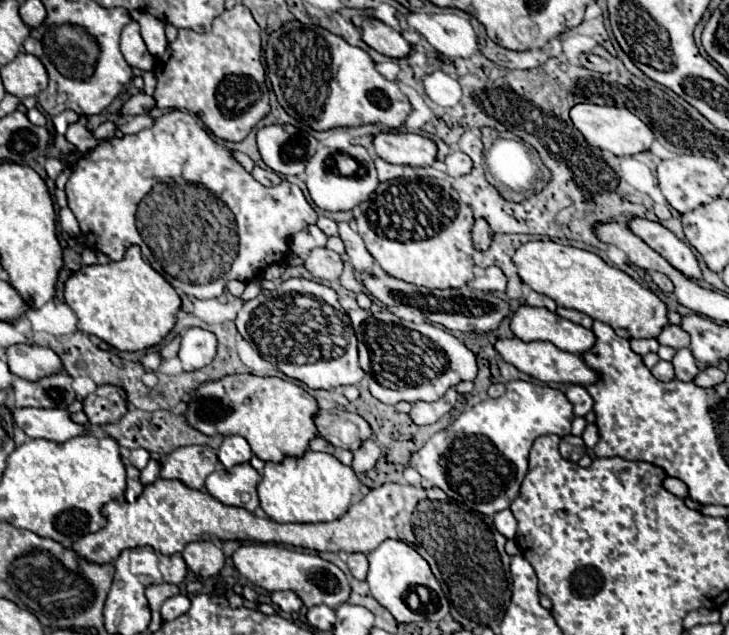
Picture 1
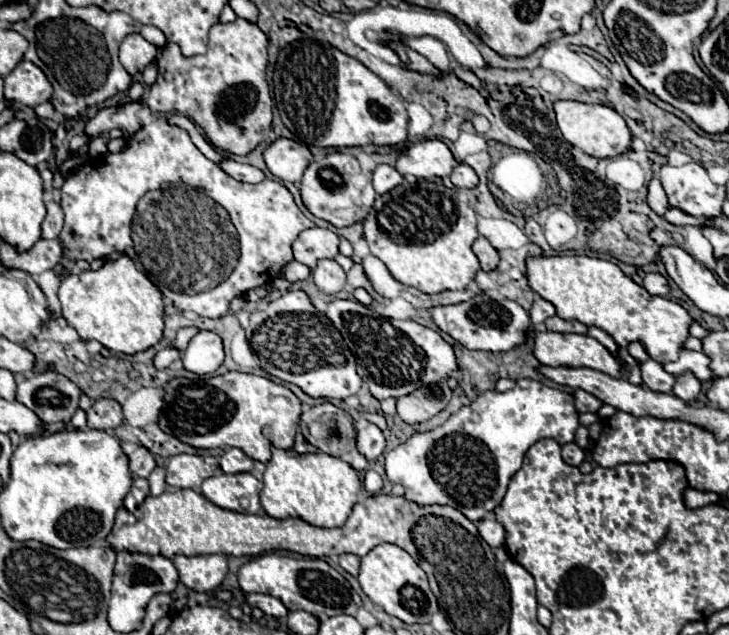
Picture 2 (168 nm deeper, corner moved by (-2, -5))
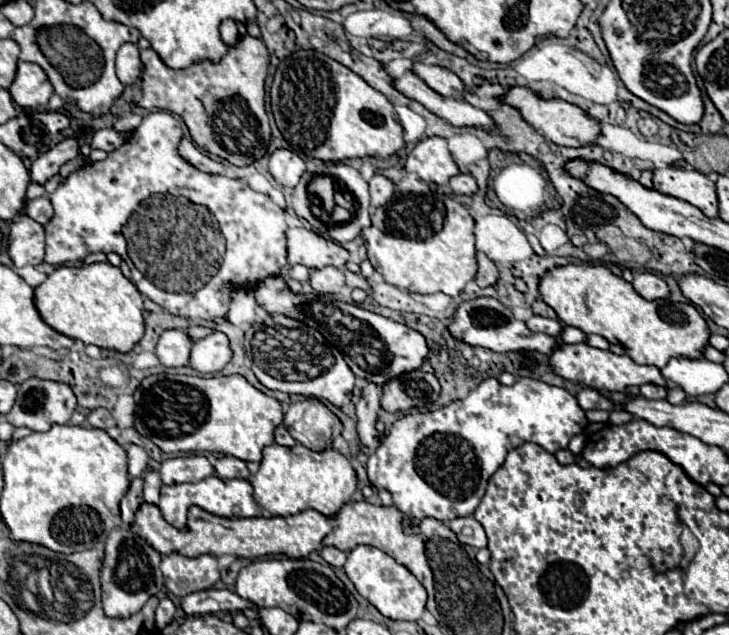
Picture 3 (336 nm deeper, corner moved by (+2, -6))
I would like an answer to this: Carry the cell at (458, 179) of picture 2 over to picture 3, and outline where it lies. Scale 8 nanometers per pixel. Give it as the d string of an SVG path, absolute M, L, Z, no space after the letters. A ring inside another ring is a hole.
M457 174L455 178L449 180L449 186L455 194L465 194L465 196L475 194L475 190L477 190L477 182L471 174Z

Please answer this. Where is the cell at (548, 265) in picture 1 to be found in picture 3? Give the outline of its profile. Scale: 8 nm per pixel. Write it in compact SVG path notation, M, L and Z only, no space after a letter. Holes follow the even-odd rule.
M567 264L547 270L539 280L539 292L543 302L547 302L557 312L557 318L567 326L581 328L587 334L599 334L611 344L619 342L625 348L627 356L631 356L637 364L651 364L659 370L669 362L669 358L675 356L701 358L701 348L707 346L707 338L711 334L707 322L701 318L693 304L673 300L645 300L627 280L615 276L603 264Z

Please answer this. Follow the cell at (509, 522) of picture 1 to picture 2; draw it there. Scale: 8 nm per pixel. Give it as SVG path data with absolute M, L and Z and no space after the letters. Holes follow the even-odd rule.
M485 517L483 521L477 521L477 529L479 529L481 539L489 547L503 547L503 543L505 543L505 529L493 517Z

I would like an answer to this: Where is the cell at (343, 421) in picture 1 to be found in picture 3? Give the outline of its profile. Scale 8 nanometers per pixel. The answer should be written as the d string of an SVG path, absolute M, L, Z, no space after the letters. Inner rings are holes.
M307 398L303 402L291 404L285 412L283 426L287 432L309 450L321 452L331 448L333 440L333 420L329 420L323 414L323 402L317 398Z

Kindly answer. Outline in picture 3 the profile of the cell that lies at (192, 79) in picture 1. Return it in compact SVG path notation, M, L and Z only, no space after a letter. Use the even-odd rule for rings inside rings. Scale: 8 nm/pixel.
M223 20L221 38L227 44L227 54L219 62L203 60L183 70L169 68L153 48L141 50L143 98L139 104L147 110L159 108L179 114L197 146L235 166L249 166L267 154L269 144L269 118L265 112L269 54L259 38L241 36L233 20Z

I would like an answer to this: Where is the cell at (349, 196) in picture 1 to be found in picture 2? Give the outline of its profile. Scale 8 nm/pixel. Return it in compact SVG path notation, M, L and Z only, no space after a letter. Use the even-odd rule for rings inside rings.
M329 153L327 157L323 157L321 161L313 161L309 165L309 169L305 171L303 179L301 179L301 199L303 199L303 205L319 219L335 225L335 227L351 227L359 221L365 219L365 215L369 213L373 201L375 201L375 191L373 191L373 185L371 185L371 173L369 171L363 171L359 167L359 161L351 155L345 155L345 153ZM329 159L335 159L335 171L341 175L341 181L343 185L339 189L327 189L319 177L319 171L325 169L325 167L333 167ZM313 169L313 173L311 173Z

